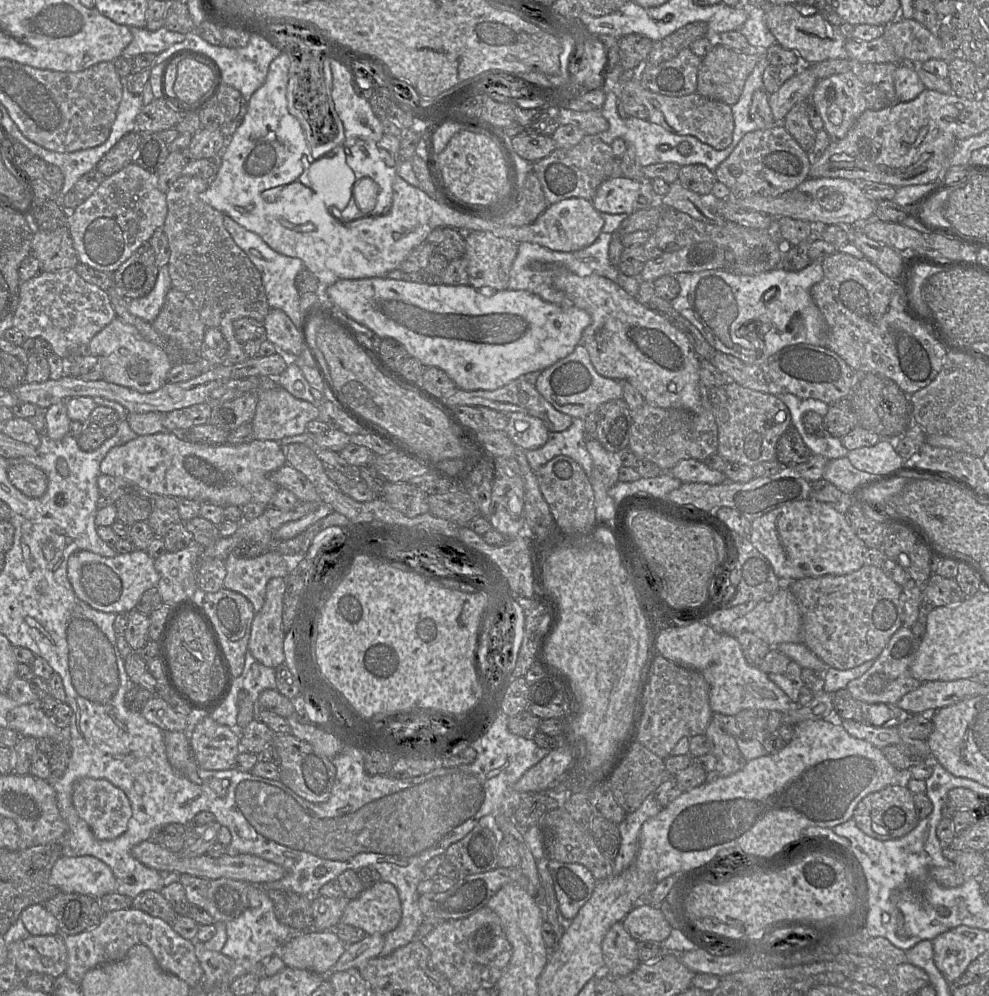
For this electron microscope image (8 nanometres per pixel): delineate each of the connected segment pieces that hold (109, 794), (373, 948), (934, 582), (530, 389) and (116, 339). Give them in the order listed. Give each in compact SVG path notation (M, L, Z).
M81 778L73 785L72 802L79 817L91 829L95 838L112 840L121 836L132 816L131 803L126 794L105 779Z
M372 934L366 935L364 939L357 943L346 945L346 950L337 963L330 969L329 973L323 976L328 976L329 974L346 971L352 968L359 969L360 966L364 966L369 960L379 957L380 953L384 947L385 935L382 934Z
M932 574L922 587L922 602L918 619L911 627L912 633L922 638L926 632L927 616L935 608L963 602L968 598L955 579Z
M516 379L505 386L496 390L474 390L466 391L457 389L450 393L450 396L442 397L449 407L457 406L483 406L509 414L512 412L521 412L536 418L539 418L548 428L549 432L562 432L568 429L573 418L564 414L553 407L536 389L535 385L528 383L523 379Z
M115 317L88 344L88 353L100 358L102 379L140 393L152 393L167 382L172 367L168 355L157 345L146 341L137 329Z

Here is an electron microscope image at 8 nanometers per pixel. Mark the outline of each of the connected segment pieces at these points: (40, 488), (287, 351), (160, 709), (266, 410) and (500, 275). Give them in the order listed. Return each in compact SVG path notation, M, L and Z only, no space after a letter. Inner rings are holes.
M23 458L9 460L11 460L8 469L9 481L26 496L41 497L48 485L46 474Z
M271 308L263 326L264 339L273 343L288 359L296 359L301 354L305 347L303 336L282 310Z
M160 697L151 698L142 708L141 714L146 720L158 726L162 731L189 733L189 718L175 712Z
M280 386L262 389L258 392L256 412L252 419L252 427L256 440L270 440L280 442L286 437L304 434L307 424L318 419L319 405L312 405L307 401L292 396Z
M465 232L466 251L464 258L467 261L469 284L476 289L485 286L496 291L508 289L510 269L518 253L518 243L493 235L490 232Z

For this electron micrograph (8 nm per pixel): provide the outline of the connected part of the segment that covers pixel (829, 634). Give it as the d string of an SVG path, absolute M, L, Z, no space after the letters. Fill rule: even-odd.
M864 565L859 570L857 570L855 572L852 572L850 574L847 574L847 575L842 575L842 576L824 575L824 576L819 576L819 577L807 577L807 578L802 578L802 579L795 580L793 582L783 582L783 583L789 583L789 589L791 590L791 592L795 596L798 607L799 607L799 610L800 610L800 613L801 613L802 624L803 624L803 644L805 644L816 656L818 656L825 663L825 665L827 667L835 668L835 669L838 669L838 670L848 670L848 669L852 669L854 667L857 667L857 666L863 664L866 661L877 659L880 656L880 654L882 653L882 651L884 650L884 648L886 647L886 645L888 644L892 635L900 627L902 627L902 624L903 624L902 586L898 585L896 582L894 582L892 579L890 579L883 572L883 570L881 568L878 568L878 567L875 567L875 566L870 566L870 565Z

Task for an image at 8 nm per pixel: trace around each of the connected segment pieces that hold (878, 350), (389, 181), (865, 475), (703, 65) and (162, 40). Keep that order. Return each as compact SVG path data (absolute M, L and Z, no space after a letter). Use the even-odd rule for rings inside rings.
M843 252L825 257L822 267L823 279L811 288L810 294L828 329L825 347L856 372L883 375L894 381L907 395L929 385L942 369L947 353L921 324L904 313L901 288L896 282L871 261Z
M384 134L380 140L359 139L352 147L346 148L346 161L356 180L369 177L380 187L375 209L363 216L380 216L391 207L393 182L402 162L400 141L401 138Z
M847 457L830 460L825 468L823 479L836 486L842 493L849 494L856 486L875 474L856 469Z
M716 43L701 60L697 75L697 92L708 99L734 105L740 99L747 77L760 59L765 57L765 50L750 46L748 51L736 51Z
M128 26L133 39L123 50L121 57L134 58L142 53L158 54L175 43L185 40L187 34L170 31L164 26L156 31L150 31L146 27Z

